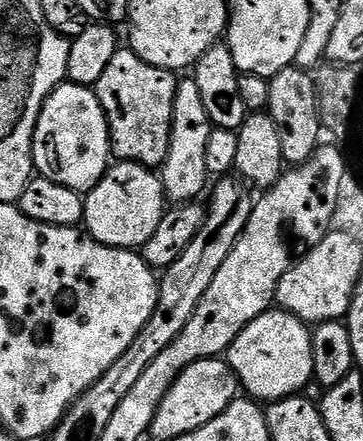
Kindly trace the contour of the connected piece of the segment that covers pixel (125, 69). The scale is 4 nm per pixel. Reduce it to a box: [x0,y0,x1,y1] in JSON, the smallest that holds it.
[93,49,179,168]

